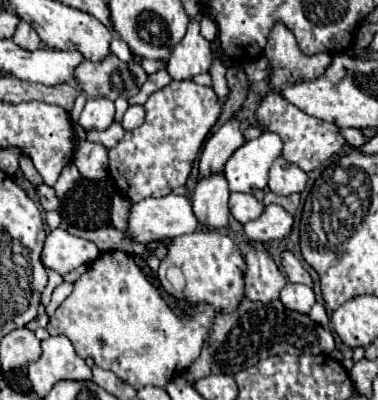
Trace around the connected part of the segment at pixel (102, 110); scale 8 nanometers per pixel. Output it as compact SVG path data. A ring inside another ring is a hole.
M87 97L87 103L85 103L81 117L79 117L79 125L85 131L109 127L113 123L113 113L115 113L115 107L113 107L111 99Z

